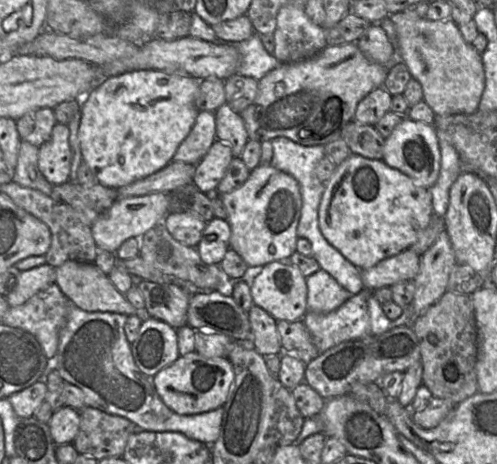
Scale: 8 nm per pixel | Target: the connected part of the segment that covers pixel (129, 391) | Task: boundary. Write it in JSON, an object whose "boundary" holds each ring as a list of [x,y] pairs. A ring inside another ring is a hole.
{"boundary":[[[70,303],[66,324],[59,333],[57,354],[48,359],[49,365],[58,370],[64,381],[83,391],[86,406],[124,417],[146,431],[179,432],[208,446],[214,444],[220,435],[224,407],[198,414],[177,414],[169,409],[158,395],[153,377],[144,374],[134,361],[131,343],[127,340],[124,330],[127,317],[113,312],[87,312]]]}

